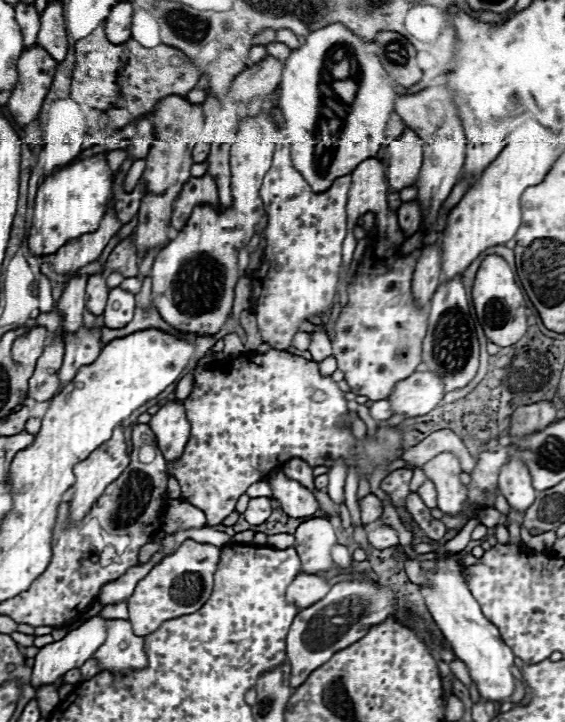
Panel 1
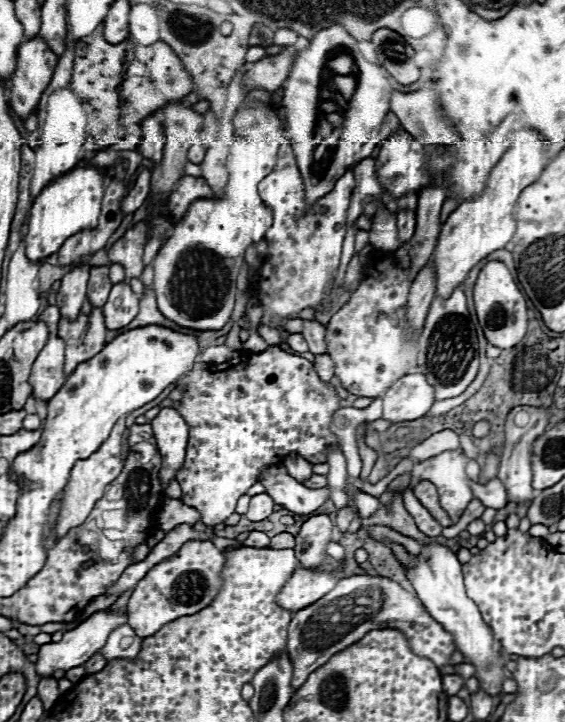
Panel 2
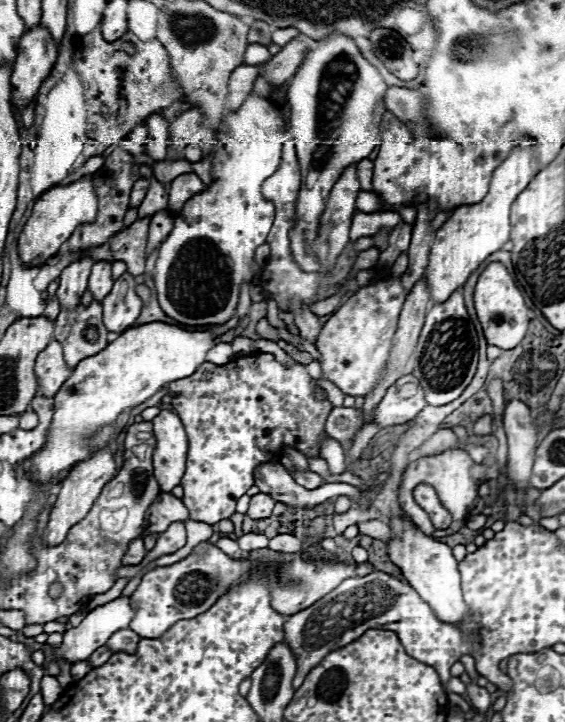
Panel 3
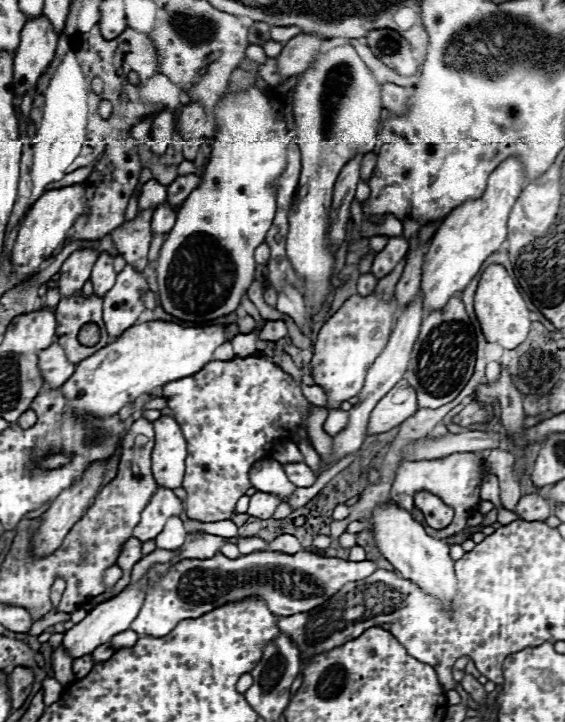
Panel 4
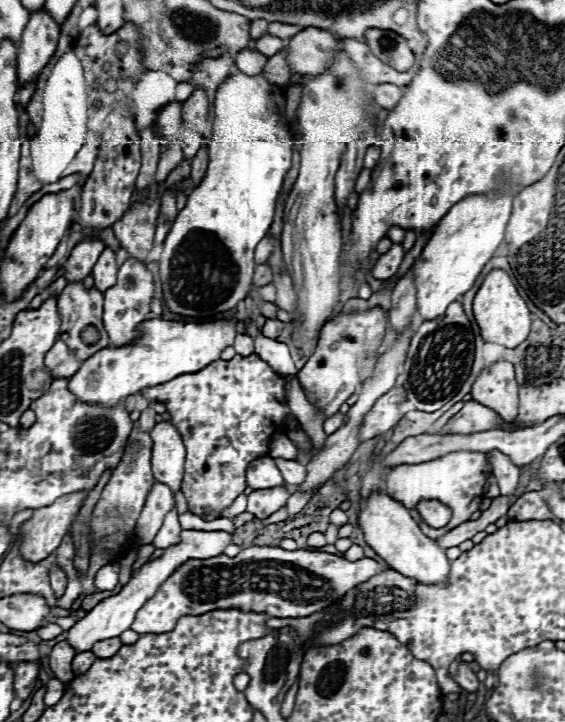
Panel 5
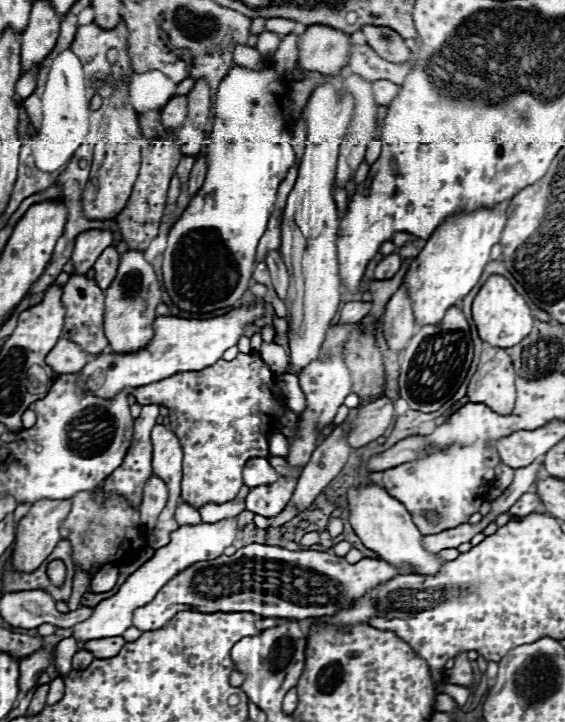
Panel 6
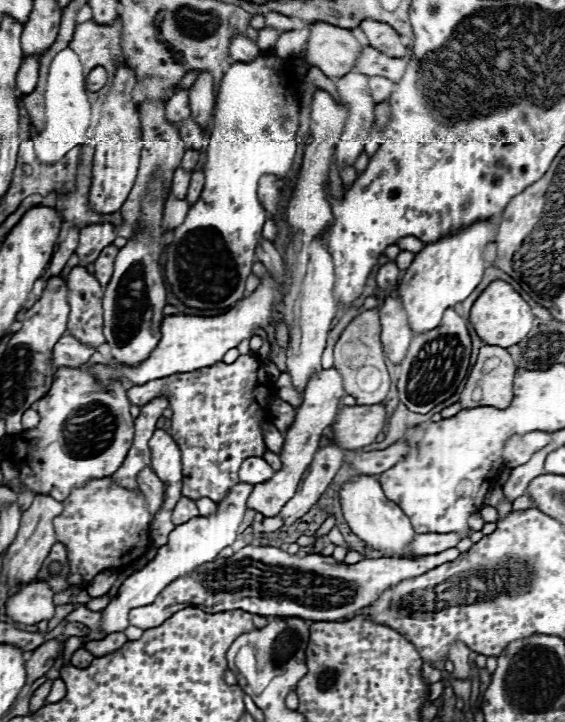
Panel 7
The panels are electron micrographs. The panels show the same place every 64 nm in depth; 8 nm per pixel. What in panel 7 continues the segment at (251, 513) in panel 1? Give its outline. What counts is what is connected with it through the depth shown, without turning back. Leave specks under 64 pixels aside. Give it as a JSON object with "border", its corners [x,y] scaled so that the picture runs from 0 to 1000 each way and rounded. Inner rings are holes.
{"border":[[[591,510],[570,512],[566,518],[556,518],[549,524],[549,529],[542,532],[542,540],[538,540],[538,557],[524,568],[527,573],[524,573],[517,590],[506,598],[503,620],[496,626],[499,651],[485,654],[485,662],[478,662],[478,668],[464,668],[464,670],[450,673],[446,684],[439,690],[439,704],[453,706],[453,709],[460,709],[467,715],[488,715],[499,706],[499,701],[520,687],[542,645],[549,645],[549,640],[552,640],[552,634],[556,634],[556,629],[563,623],[563,615],[566,615],[566,607],[570,607],[573,596],[591,584],[598,557],[602,557],[605,548],[612,548],[612,543],[609,543],[602,518]]]}

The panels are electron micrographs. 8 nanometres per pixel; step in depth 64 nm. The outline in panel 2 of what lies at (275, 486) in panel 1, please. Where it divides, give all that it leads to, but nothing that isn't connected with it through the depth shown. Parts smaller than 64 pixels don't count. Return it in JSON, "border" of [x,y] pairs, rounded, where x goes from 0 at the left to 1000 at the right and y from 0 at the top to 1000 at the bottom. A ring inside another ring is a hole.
{"border":[[[499,643],[474,645],[471,651],[464,651],[457,668],[464,668],[471,684],[488,698],[520,712],[549,712],[584,690],[581,673],[556,679],[542,676],[524,662],[513,662],[513,657],[506,657],[506,648]]]}

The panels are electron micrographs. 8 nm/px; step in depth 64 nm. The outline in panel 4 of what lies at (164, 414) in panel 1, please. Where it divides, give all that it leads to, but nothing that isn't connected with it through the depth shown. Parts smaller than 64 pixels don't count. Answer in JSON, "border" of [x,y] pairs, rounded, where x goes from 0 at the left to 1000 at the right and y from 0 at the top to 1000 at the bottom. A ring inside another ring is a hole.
{"border":[[[283,576],[273,582],[276,618],[269,626],[269,654],[283,673],[319,676],[326,659],[326,634],[329,634],[329,609],[319,598],[319,590],[301,576]]]}

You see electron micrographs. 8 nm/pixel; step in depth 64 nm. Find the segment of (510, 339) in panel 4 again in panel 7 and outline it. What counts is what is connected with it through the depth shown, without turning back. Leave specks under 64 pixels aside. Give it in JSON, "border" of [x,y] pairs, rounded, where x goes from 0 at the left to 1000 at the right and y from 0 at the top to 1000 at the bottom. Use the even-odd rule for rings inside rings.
{"border":[[[874,388],[860,396],[860,402],[842,413],[835,429],[832,429],[832,446],[842,457],[842,463],[867,479],[888,479],[903,482],[927,471],[935,460],[942,457],[945,435],[938,432],[935,418],[896,391]]]}

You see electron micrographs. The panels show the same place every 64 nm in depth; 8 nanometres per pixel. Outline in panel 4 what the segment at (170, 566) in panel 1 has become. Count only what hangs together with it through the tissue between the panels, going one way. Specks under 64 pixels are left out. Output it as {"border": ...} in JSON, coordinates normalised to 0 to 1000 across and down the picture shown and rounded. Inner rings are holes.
{"border":[[[457,762],[446,767],[428,767],[414,776],[400,773],[389,765],[368,776],[333,773],[304,784],[294,798],[258,814],[258,828],[241,859],[234,861],[234,873],[244,881],[283,884],[301,878],[319,859],[350,856],[386,839],[446,825],[467,831],[485,853],[549,848],[552,842],[588,828],[588,823],[605,817],[612,806],[651,801],[655,795],[662,795],[662,789],[669,789],[669,784],[658,776],[619,778],[588,770],[563,770],[542,762],[531,762],[524,767]]]}

